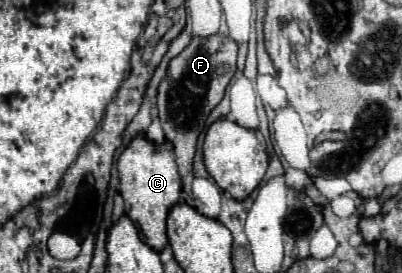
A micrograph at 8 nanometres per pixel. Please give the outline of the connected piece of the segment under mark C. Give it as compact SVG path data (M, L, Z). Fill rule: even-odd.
M136 135L130 145L122 151L118 159L120 173L120 193L124 197L124 213L140 225L146 243L162 251L168 245L166 235L166 217L174 203L180 199L180 175L176 171L176 155L172 151L172 143L152 143L146 135Z

